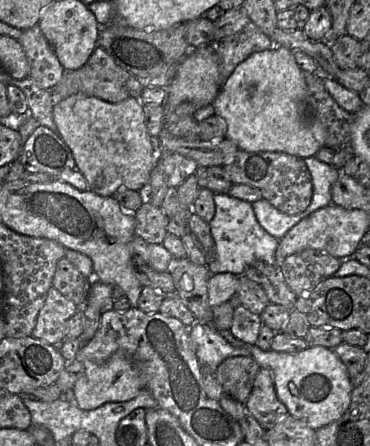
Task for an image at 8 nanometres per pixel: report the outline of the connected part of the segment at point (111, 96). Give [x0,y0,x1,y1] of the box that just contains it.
[53,46,142,103]

